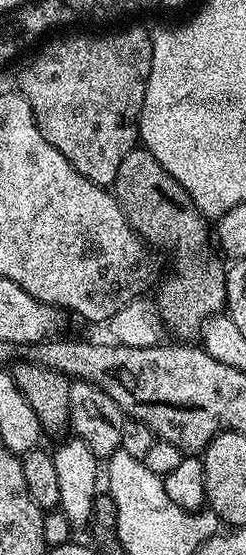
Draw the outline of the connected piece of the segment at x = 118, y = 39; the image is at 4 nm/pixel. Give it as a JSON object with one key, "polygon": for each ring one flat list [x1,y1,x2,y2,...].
{"polygon":[[122,29,103,37,62,37,48,42,22,73,20,92,32,107,40,135,44,135,84,179,97,185,113,186,124,155,128,155,139,140,138,116,148,87,148,71,152,71,150,39,151,34,142,29]]}

